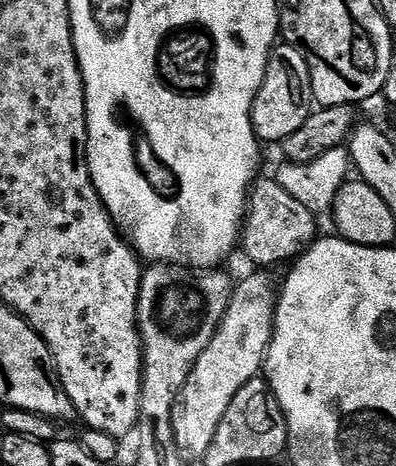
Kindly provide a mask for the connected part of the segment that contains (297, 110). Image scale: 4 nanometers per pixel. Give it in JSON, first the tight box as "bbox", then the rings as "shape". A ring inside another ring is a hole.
{"bbox":[251,42,314,144],"shape":[[[280,42],[271,52],[263,84],[251,110],[251,124],[256,137],[264,144],[282,144],[284,139],[297,133],[297,129],[305,125],[313,110],[314,97],[311,66],[303,53],[303,48]]]}

